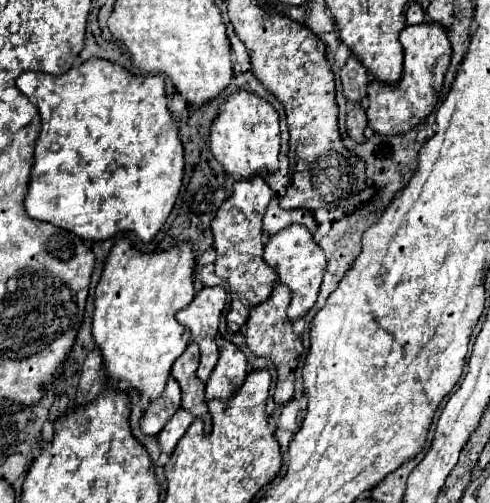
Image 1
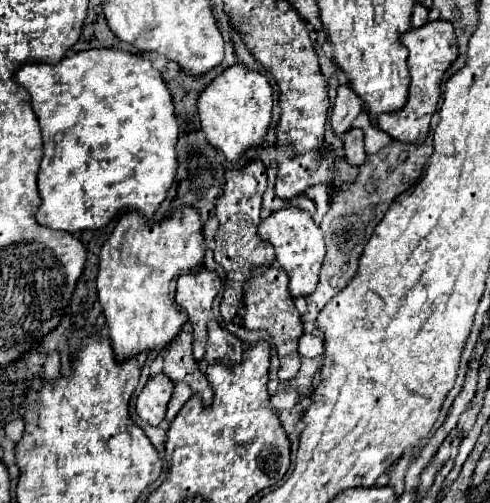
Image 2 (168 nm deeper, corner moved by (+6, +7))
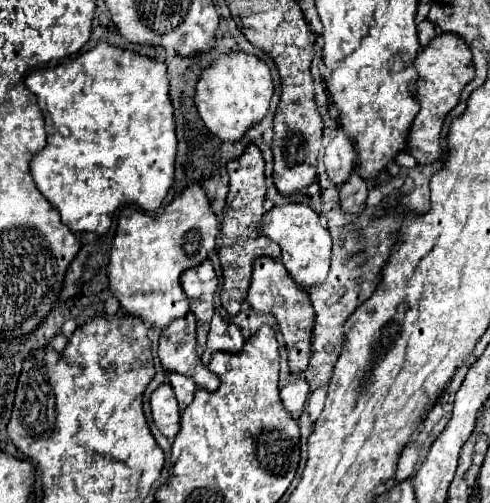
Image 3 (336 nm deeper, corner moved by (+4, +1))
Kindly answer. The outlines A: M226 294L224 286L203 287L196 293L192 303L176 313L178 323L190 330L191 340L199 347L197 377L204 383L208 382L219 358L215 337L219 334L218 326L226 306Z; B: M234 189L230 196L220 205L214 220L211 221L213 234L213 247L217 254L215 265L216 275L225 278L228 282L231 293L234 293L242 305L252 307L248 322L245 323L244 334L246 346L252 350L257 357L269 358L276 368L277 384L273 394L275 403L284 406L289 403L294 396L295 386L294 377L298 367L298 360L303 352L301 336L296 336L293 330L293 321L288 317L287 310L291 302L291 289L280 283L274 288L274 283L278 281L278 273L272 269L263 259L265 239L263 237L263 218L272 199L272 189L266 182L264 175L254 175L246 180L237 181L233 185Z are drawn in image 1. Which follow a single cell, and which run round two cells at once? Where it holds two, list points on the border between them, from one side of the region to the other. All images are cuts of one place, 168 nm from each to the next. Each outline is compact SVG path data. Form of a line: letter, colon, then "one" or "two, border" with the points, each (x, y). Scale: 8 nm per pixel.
A: one
B: two, border (275, 288), (265, 300), (252, 308)

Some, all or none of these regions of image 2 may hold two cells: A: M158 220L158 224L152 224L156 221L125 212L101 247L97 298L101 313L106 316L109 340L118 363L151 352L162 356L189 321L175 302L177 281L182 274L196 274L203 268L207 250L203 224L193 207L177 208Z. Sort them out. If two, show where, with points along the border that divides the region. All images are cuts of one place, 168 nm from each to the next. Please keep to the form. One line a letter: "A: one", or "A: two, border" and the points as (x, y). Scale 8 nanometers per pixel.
A: one

